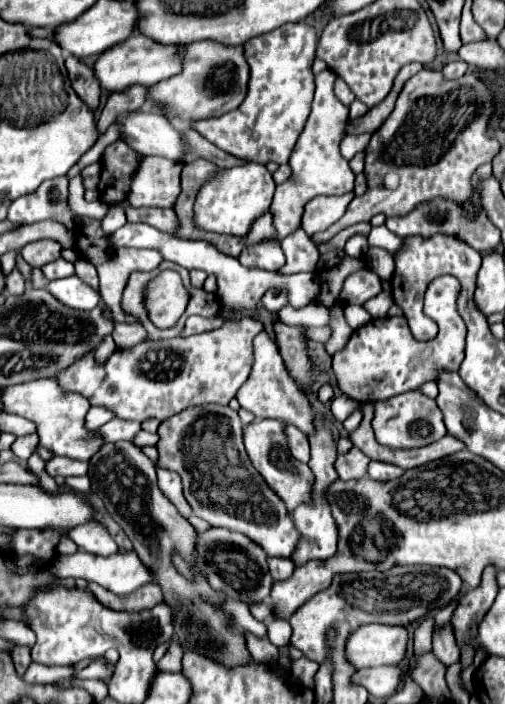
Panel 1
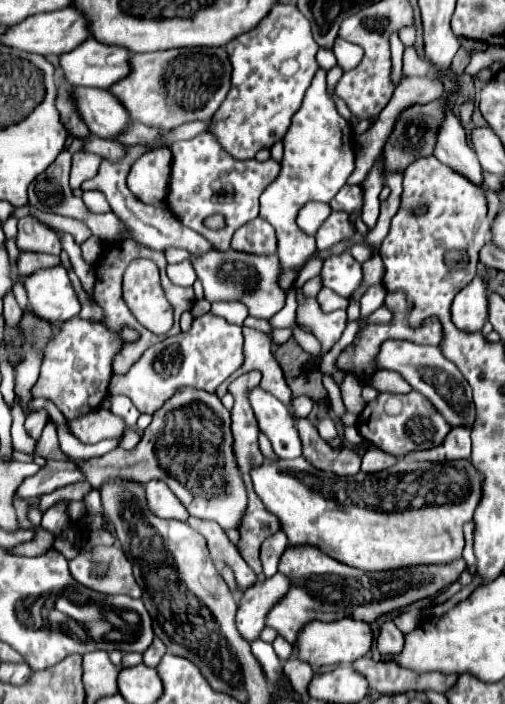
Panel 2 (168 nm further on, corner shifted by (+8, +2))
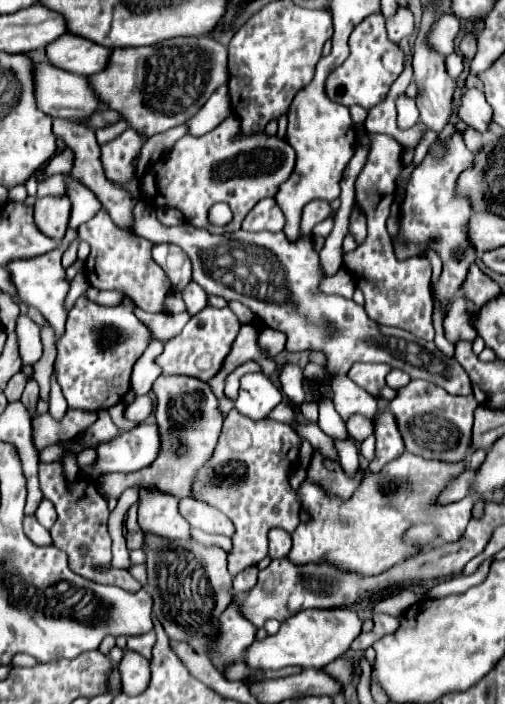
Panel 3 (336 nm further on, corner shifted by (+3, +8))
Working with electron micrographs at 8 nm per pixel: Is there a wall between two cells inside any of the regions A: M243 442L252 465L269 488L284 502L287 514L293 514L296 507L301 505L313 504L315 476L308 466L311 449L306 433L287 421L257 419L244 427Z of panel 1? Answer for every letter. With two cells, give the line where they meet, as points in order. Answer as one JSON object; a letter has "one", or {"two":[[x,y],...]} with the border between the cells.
{"A":{"two":[[283,421],[283,434],[286,438],[289,452],[296,459],[307,463]]}}

